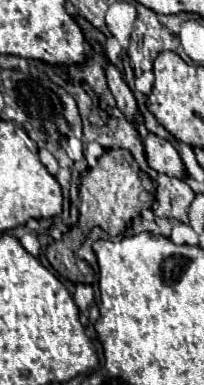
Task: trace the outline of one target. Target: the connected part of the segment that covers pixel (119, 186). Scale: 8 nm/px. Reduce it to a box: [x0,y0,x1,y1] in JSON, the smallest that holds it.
[77,149,154,235]

